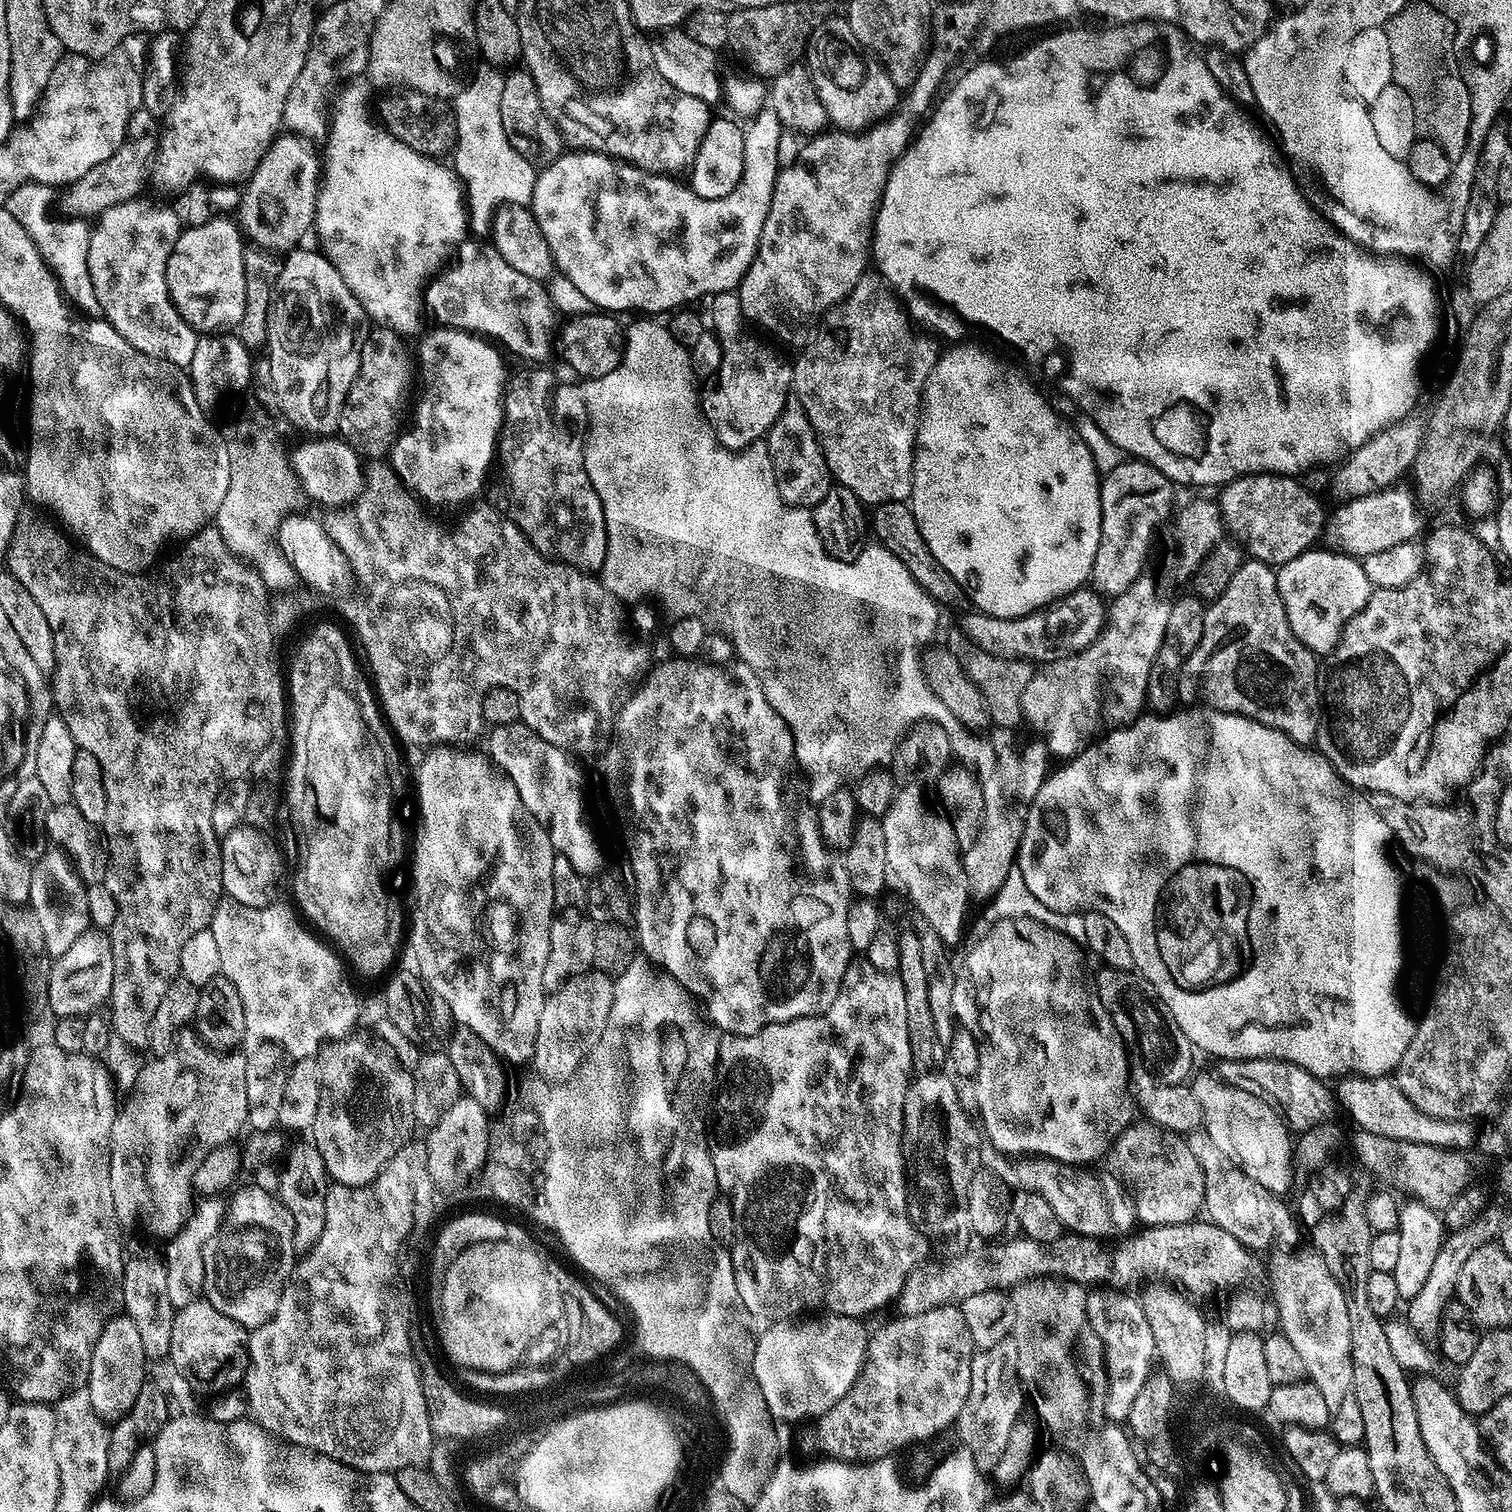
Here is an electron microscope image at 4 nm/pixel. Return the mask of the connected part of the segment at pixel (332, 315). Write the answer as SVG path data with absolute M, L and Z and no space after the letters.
M297 246L283 257L284 265L279 265L278 271L274 277L274 287L272 289L272 305L268 314L268 343L266 345L266 357L270 362L270 373L273 378L274 400L280 403L280 412L293 424L296 428L301 428L304 432L312 432L313 437L335 437L340 431L340 415L342 414L342 406L346 394L350 390L350 386L354 382L354 378L358 374L358 366L360 365L360 349L358 347L358 335L356 331L360 328L360 320L365 319L362 306L358 302L358 298L354 298L354 294L350 294L350 286L346 286L346 282L342 282L342 274L338 274L338 270L323 252L304 248L305 246Z

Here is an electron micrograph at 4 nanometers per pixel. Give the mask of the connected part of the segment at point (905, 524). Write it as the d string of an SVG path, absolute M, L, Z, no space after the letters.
M895 500L875 505L870 512L870 532L880 539L877 541L882 547L890 550L890 554L894 554L894 558L902 562L902 566L906 566L906 570L910 570L914 582L918 582L918 586L922 586L922 590L926 590L926 594L932 597L937 605L945 606L944 604L952 604L955 600L965 599L960 584L954 582L954 578L941 566L938 558L930 554L930 546L926 546L922 530L918 530L918 522L912 513L911 503Z

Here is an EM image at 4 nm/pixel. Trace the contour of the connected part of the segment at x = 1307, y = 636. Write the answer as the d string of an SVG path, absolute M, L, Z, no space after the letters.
M1309 550L1298 554L1293 560L1279 565L1274 573L1276 575L1276 590L1282 600L1290 630L1294 630L1297 638L1314 654L1327 654L1340 641L1340 632L1344 629L1344 623L1363 607L1372 585L1366 578L1363 565L1357 557L1345 556L1342 552L1331 550L1316 551Z

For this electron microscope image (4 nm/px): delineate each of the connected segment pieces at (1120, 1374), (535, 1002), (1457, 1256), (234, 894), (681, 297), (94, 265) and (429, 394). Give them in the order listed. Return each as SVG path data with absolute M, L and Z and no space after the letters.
M1116 1292L1087 1293L1084 1310L1088 1327L1092 1329L1102 1349L1102 1364L1108 1367L1108 1417L1112 1422L1128 1419L1128 1408L1143 1388L1150 1373L1156 1347L1154 1334L1150 1334L1150 1322L1142 1314L1139 1299L1119 1296Z
M432 746L427 749L428 752L424 756L424 761L420 764L420 769L416 772L416 796L420 799L420 829L416 832L416 849L412 852L412 892L416 895L416 909L412 912L412 956L416 959L414 965L415 971L424 982L425 988L428 989L432 996L442 998L443 1001L450 1006L453 1011L455 1023L462 1028L474 1030L474 1034L478 1034L478 1038L482 1038L482 1042L486 1042L486 1046L490 1046L490 1050L494 1050L500 1057L501 1061L507 1062L509 1065L520 1064L531 1061L533 1054L533 1044L536 1041L536 1030L538 1014L544 1005L545 991L542 986L542 966L546 964L546 954L550 954L550 926L554 919L554 913L557 911L554 902L554 882L552 875L554 874L554 858L557 851L552 847L552 839L548 837L548 830L535 820L530 814L530 810L526 810L526 806L522 806L522 798L518 798L518 790L514 786L514 782L510 782L510 778L505 772L501 772L491 759L483 751L480 752L463 752L460 746Z
M1485 1207L1483 1212L1476 1215L1474 1222L1462 1226L1462 1230L1448 1232L1441 1241L1438 1258L1434 1258L1434 1266L1430 1266L1430 1275L1426 1278L1426 1283L1422 1285L1422 1290L1418 1290L1418 1294L1414 1294L1414 1298L1406 1304L1408 1308L1406 1323L1421 1340L1431 1342L1439 1337L1440 1319L1444 1307L1456 1295L1458 1274L1462 1274L1462 1266L1466 1263L1466 1258L1470 1258L1470 1254L1483 1244L1493 1243L1499 1237L1501 1215L1501 1209Z
M236 826L225 831L220 841L222 858L222 886L224 896L237 900L246 906L265 908L273 903L276 883L280 880L280 871L284 860L280 857L280 848L271 840L267 831L260 831L251 826Z
M752 136L744 137L744 169L742 178L726 198L714 198L713 200L703 200L698 198L698 194L692 192L687 183L680 183L677 179L668 176L657 176L655 172L643 172L641 168L635 168L633 164L625 164L619 160L613 160L611 156L603 156L600 152L590 152L587 150L572 150L567 154L561 154L543 169L536 173L534 182L534 194L530 211L532 217L536 219L538 230L542 232L542 238L548 247L548 253L552 256L552 263L555 271L559 275L570 278L574 282L577 293L592 303L591 307L596 310L603 310L609 314L621 314L620 312L636 312L632 314L660 314L656 312L671 313L679 310L689 302L696 300L699 296L711 298L718 292L731 292L739 285L750 262L756 257L756 250L762 226L766 222L766 214L770 214L770 198L774 194L774 182L780 173L782 159L780 160L780 140L776 136Z
M112 204L99 213L100 220L91 229L88 237L88 269L90 282L94 282L94 294L100 303L99 311L113 330L122 334L134 350L159 360L168 360L184 370L194 358L194 346L198 333L178 314L166 286L166 262L172 253L174 212L171 207L154 208L150 204Z
M436 326L433 329L419 337L418 376L420 372L424 389L416 404L416 428L401 431L390 453L390 466L397 476L429 505L442 500L466 500L483 490L484 474L491 462L493 465L500 425L504 420L502 393L506 383L504 360L496 356L495 347L487 348L483 339L458 328Z

